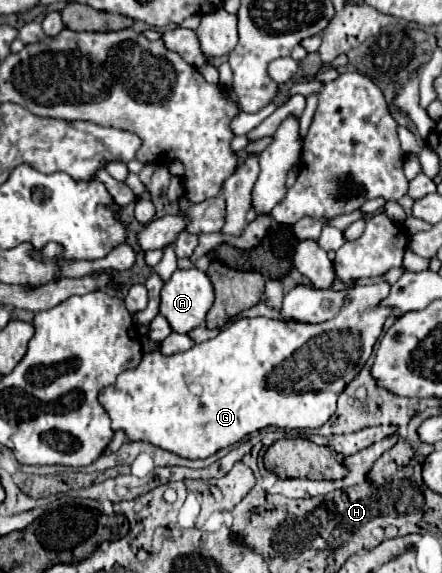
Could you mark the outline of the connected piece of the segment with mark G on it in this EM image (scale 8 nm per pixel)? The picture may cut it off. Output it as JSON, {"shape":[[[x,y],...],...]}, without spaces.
{"shape":[[[380,282],[380,284],[372,284],[372,286],[356,286],[350,294],[348,294],[348,306],[344,306],[340,310],[340,314],[332,320],[326,320],[322,324],[300,324],[300,322],[290,322],[290,320],[268,320],[268,318],[238,318],[232,320],[230,324],[226,324],[220,334],[212,340],[206,340],[202,344],[194,344],[190,350],[180,352],[180,354],[172,354],[172,356],[164,356],[160,352],[148,352],[144,354],[142,362],[138,368],[134,370],[126,370],[124,374],[118,376],[116,384],[102,388],[98,402],[102,404],[102,408],[108,412],[108,416],[112,418],[112,430],[122,430],[126,434],[128,442],[150,442],[162,450],[168,450],[172,454],[178,454],[182,458],[190,458],[190,460],[198,460],[198,458],[208,458],[212,454],[216,454],[222,448],[230,448],[232,444],[240,442],[244,436],[262,430],[266,426],[274,426],[274,428],[320,428],[336,410],[336,398],[338,394],[344,390],[344,386],[348,382],[352,382],[352,378],[362,370],[364,362],[370,358],[372,348],[378,340],[378,336],[382,334],[382,326],[386,322],[386,318],[390,316],[392,310],[378,306],[382,298],[388,296],[390,284]]]}

